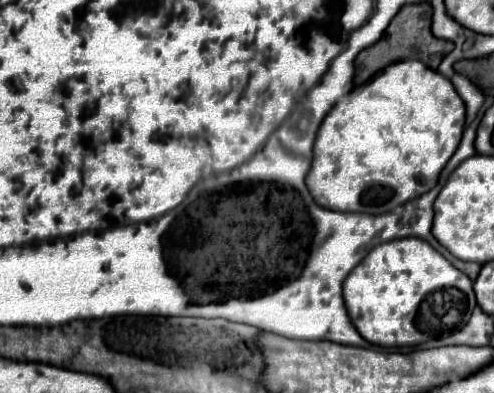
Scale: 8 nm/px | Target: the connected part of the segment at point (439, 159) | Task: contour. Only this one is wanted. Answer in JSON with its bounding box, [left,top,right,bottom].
[307,60,465,214]

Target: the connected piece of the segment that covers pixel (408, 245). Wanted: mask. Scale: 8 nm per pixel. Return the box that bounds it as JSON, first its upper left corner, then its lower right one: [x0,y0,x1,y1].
[343,238,477,348]

